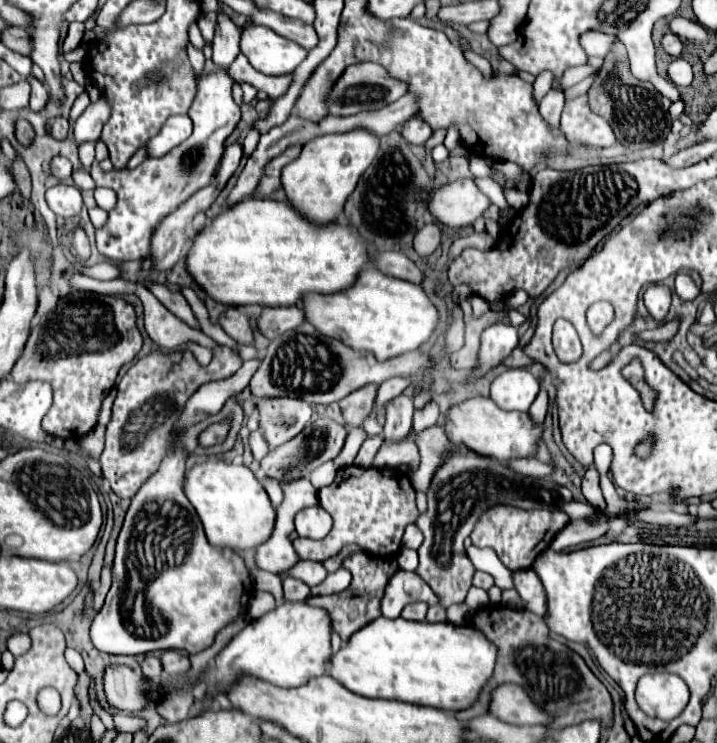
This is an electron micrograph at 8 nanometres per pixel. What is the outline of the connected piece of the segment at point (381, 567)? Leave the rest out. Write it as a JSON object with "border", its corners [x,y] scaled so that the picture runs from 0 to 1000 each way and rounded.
{"border":[[[495,742],[478,752],[478,763],[487,766],[487,771],[492,774],[490,787],[481,795],[459,801],[459,803],[431,803],[425,812],[456,820],[456,825],[462,830],[464,852],[470,852],[476,857],[476,863],[484,865],[495,849],[501,849],[503,844],[509,844],[512,838],[517,838],[520,833],[529,830],[529,809],[534,803],[540,782],[551,771],[551,755],[534,755],[526,750],[515,750],[506,742]]]}

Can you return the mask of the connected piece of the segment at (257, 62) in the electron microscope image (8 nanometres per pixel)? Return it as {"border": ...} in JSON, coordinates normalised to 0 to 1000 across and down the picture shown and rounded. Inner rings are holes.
{"border":[[[361,34],[339,39],[336,69],[347,85],[370,101],[406,101],[428,77],[428,66]]]}

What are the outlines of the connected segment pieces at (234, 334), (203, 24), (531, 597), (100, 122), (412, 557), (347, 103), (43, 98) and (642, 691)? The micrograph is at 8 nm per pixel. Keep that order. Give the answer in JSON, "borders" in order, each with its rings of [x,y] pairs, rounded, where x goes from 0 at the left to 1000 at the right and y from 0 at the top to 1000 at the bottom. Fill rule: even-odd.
{"borders":[[[[319,413],[305,427],[305,437],[322,456],[331,459],[331,464],[353,464],[353,443],[347,427],[336,421],[331,413]]],[[[283,17],[283,23],[278,26],[278,39],[280,39],[280,47],[283,47],[286,55],[294,55],[297,52],[300,28],[303,28],[303,20],[300,17]]],[[[727,766],[715,771],[715,782],[718,782],[718,793],[729,806],[729,814],[735,820],[741,820],[746,828],[757,828],[757,822],[763,820],[760,814],[760,795],[757,787],[752,782],[752,777],[746,774],[743,766]]],[[[138,133],[135,139],[127,139],[119,152],[102,166],[102,187],[107,195],[119,192],[119,190],[132,190],[141,182],[141,174],[146,168],[146,163],[152,160],[152,144],[144,133]]],[[[562,736],[559,744],[556,744],[556,750],[554,750],[554,758],[556,758],[559,766],[579,769],[579,766],[582,766],[582,742]]],[[[498,85],[481,93],[481,98],[473,104],[473,109],[467,112],[467,120],[462,122],[462,133],[459,139],[459,155],[498,155],[503,149],[526,149],[548,136],[554,136],[556,131],[562,131],[568,125],[568,112],[556,109],[551,104],[545,104],[540,98],[540,93],[534,93],[526,85]]],[[[38,104],[38,109],[40,109],[40,114],[43,114],[43,147],[46,149],[54,149],[54,147],[60,147],[63,144],[63,139],[66,139],[66,133],[68,133],[68,125],[66,125],[66,120],[63,120],[63,114],[57,112],[57,109],[52,109],[49,104]]],[[[908,906],[891,914],[886,941],[902,962],[941,968],[961,943],[961,927],[941,906]]]]}

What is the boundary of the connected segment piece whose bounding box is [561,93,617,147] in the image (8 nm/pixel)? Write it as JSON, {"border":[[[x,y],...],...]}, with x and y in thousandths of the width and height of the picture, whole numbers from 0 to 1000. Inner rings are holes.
{"border":[[[819,125],[788,136],[788,147],[782,155],[782,176],[794,190],[821,192],[830,198],[849,198],[861,190],[852,179],[852,168],[847,168],[841,157],[833,157],[833,152],[824,152]]]}

